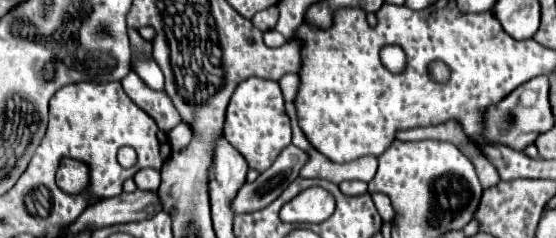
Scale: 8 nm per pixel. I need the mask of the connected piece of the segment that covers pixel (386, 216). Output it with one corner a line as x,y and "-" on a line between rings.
372,193
372,199
374,199
374,205
376,205
380,217
382,217
384,221
392,221
396,213
394,213
394,207
392,207
388,195
384,195
384,193

